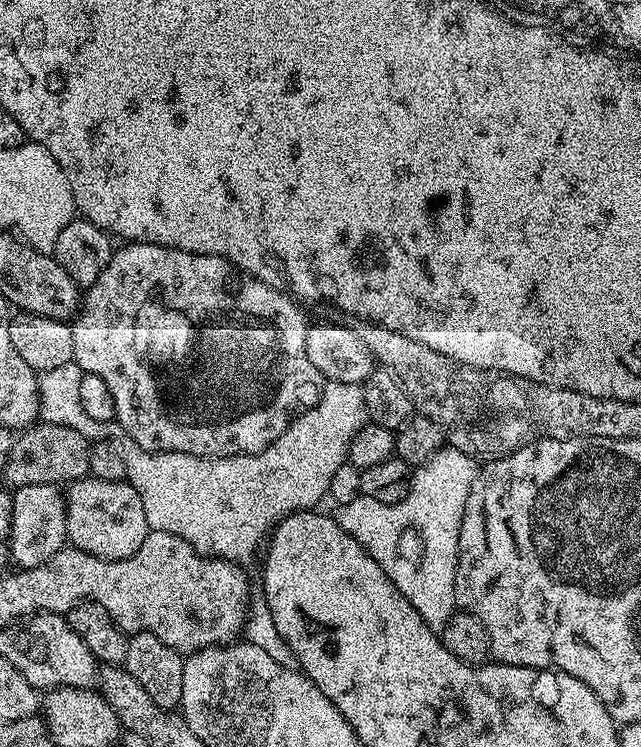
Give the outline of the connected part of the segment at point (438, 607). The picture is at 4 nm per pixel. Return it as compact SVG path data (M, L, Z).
M441 446L425 464L419 465L413 471L412 485L408 487L408 493L397 504L378 502L369 496L359 495L354 498L354 502L339 505L338 511L340 513L335 513L334 516L336 524L342 526L342 530L346 530L346 534L350 534L350 538L354 538L354 542L358 542L362 546L362 550L366 550L366 554L370 554L370 558L374 558L374 562L378 562L378 566L382 566L386 578L390 578L390 582L394 582L394 586L398 586L398 590L404 595L406 602L410 602L410 606L414 606L414 610L418 610L418 614L422 614L426 626L430 626L433 632L437 634L444 631L448 620L451 619L453 613L458 608L456 595L454 594L454 578L456 577L456 567L458 566L458 538L460 537L460 527L462 526L464 511L466 510L466 498L470 498L470 486L474 486L474 478L477 471L478 464L473 457L462 454L462 450L458 450L457 448Z

